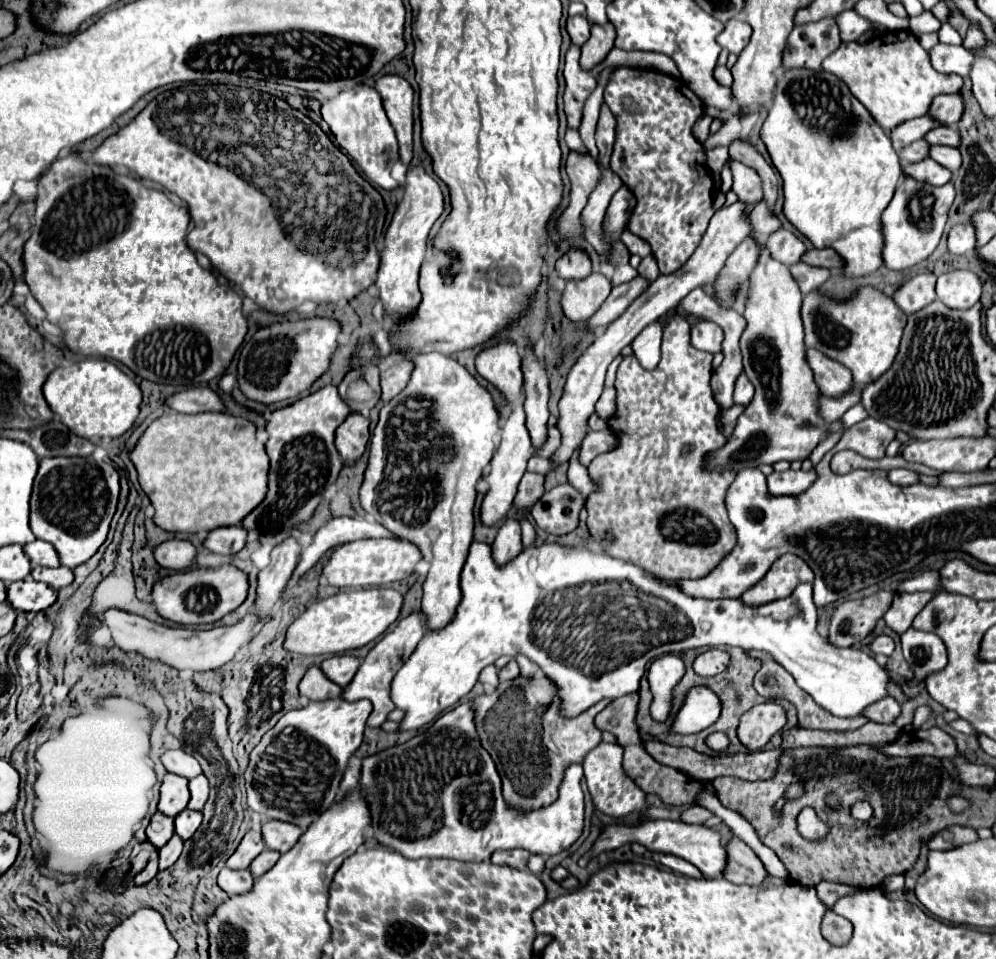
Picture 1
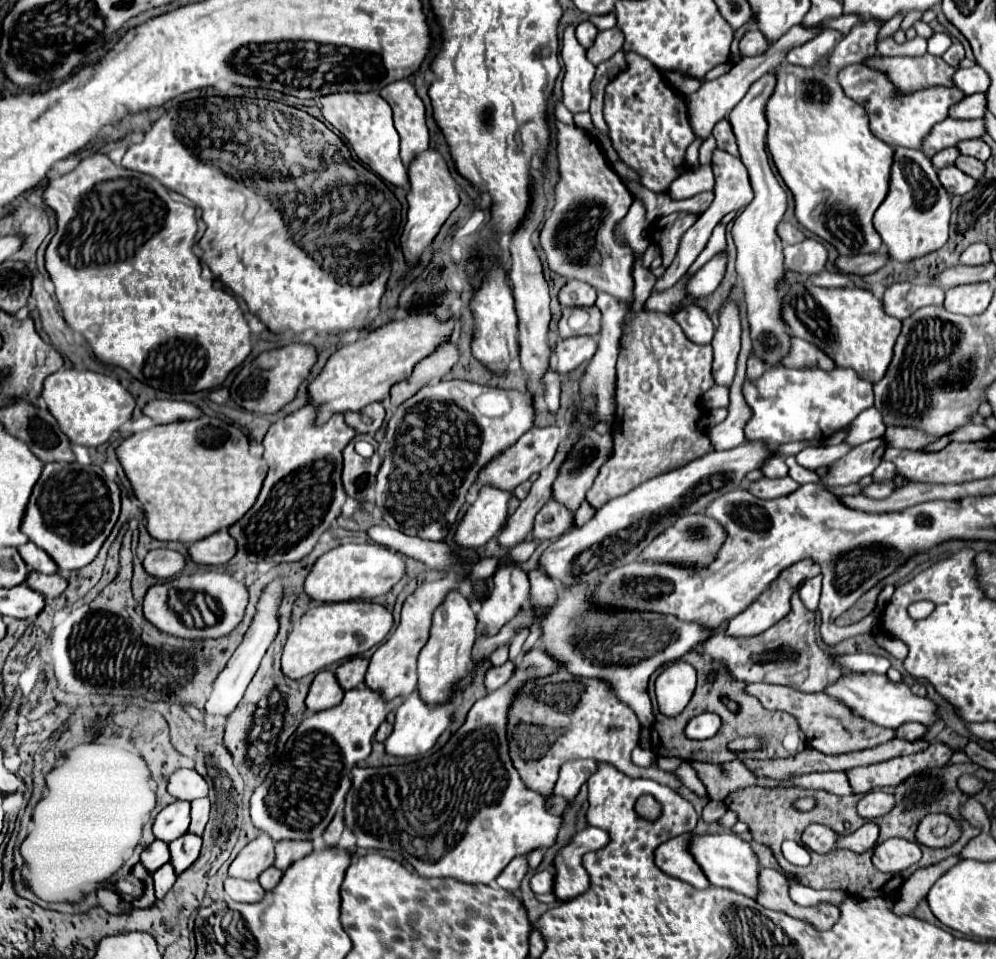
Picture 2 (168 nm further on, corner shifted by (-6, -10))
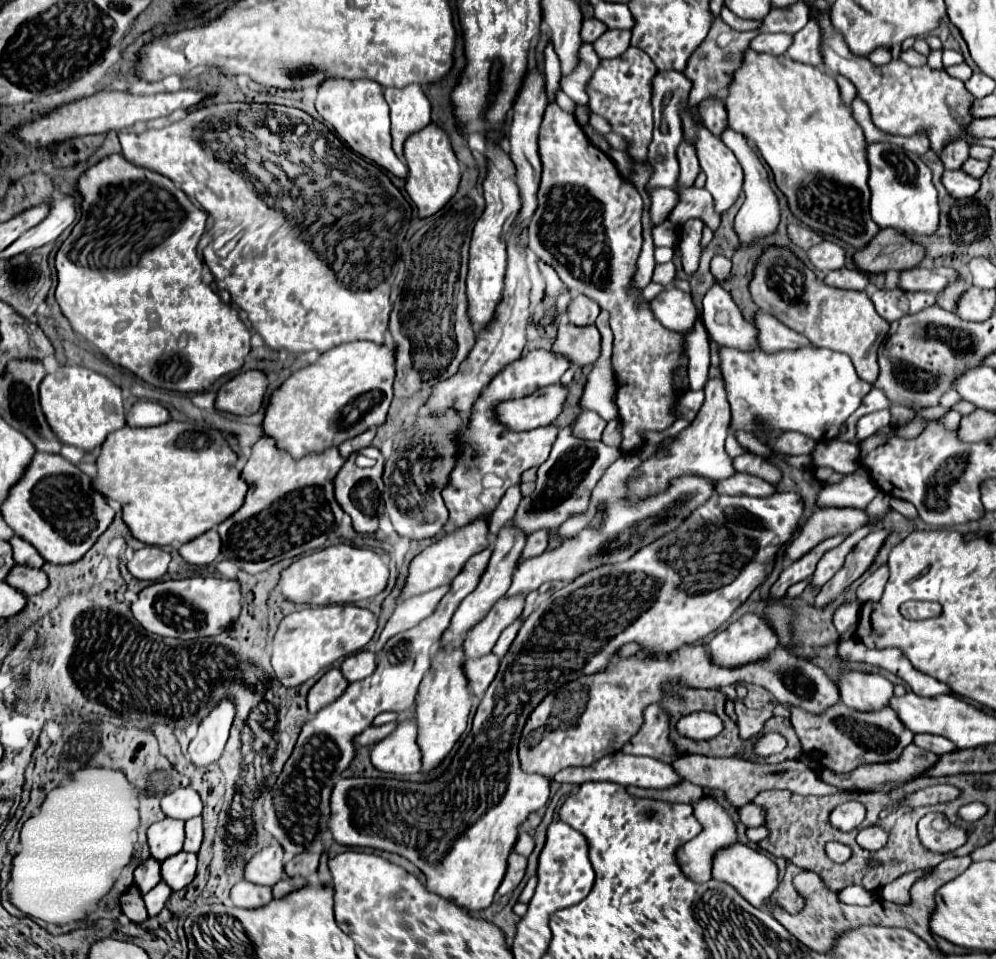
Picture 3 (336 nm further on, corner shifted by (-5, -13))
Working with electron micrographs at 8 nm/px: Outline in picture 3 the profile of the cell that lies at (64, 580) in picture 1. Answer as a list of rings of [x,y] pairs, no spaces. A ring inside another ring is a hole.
[[[15,564],[5,582],[17,590],[21,590],[25,596],[33,596],[43,592],[49,586],[47,574],[41,568],[29,568],[29,566],[19,566]]]

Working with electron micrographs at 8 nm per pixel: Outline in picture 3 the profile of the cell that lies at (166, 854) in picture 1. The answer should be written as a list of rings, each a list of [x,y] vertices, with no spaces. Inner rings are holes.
[[[165,882],[157,884],[157,888],[153,888],[149,894],[143,896],[143,900],[145,900],[145,908],[147,908],[147,914],[149,914],[149,916],[159,914],[161,908],[165,906],[165,902],[167,902],[169,896],[171,896],[171,888],[165,886]]]

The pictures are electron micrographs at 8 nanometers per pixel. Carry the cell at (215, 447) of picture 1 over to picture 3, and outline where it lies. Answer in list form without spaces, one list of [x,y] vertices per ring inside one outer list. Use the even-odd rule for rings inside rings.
[[[173,420],[151,428],[125,426],[109,434],[101,444],[93,490],[121,504],[123,522],[127,524],[133,538],[153,546],[179,546],[197,538],[205,530],[211,530],[241,508],[249,486],[241,480],[235,462],[237,456],[223,440],[221,432],[207,426]]]

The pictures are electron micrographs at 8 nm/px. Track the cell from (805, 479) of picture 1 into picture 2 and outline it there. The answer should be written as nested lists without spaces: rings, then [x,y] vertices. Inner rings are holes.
[[[782,477],[782,479],[760,479],[760,481],[754,481],[748,485],[748,491],[760,499],[776,499],[776,497],[786,497],[790,493],[794,493],[800,483],[792,483],[794,479],[790,477]]]

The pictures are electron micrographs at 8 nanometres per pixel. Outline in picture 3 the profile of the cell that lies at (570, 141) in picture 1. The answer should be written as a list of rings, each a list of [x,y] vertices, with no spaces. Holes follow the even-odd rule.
[[[549,40],[547,48],[545,48],[545,78],[547,78],[547,94],[549,100],[555,100],[555,90],[559,88],[559,76],[561,76],[561,64],[559,64],[559,56],[553,50],[553,42]]]

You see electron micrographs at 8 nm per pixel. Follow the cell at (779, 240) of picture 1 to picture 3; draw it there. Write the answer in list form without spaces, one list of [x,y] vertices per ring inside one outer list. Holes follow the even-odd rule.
[[[821,242],[817,246],[813,246],[809,250],[809,260],[811,264],[821,270],[821,272],[827,272],[827,270],[839,270],[845,266],[845,248],[841,248],[839,244],[835,242]]]

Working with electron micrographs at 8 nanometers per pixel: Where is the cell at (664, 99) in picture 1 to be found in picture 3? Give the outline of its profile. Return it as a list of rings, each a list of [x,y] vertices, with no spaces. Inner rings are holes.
[[[631,46],[627,48],[625,54],[617,58],[601,60],[597,70],[593,72],[593,78],[589,78],[589,86],[587,86],[591,112],[603,116],[613,126],[613,132],[623,134],[631,142],[629,154],[639,162],[647,160],[647,146],[651,142],[651,132],[653,132],[651,80],[655,74],[657,68],[653,66],[651,58],[643,50]]]

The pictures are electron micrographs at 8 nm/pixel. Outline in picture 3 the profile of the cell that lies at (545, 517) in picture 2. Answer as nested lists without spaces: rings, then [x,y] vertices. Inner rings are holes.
[[[537,530],[537,532],[529,534],[519,562],[527,560],[527,558],[533,558],[533,556],[539,556],[541,552],[545,552],[545,548],[547,548],[547,530]]]

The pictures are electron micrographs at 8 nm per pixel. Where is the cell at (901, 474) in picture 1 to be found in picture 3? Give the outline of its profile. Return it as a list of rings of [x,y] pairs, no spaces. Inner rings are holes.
[[[853,472],[847,474],[841,482],[823,486],[823,490],[817,496],[815,506],[853,506],[853,508],[865,508],[875,496],[879,488],[869,478],[869,474]]]

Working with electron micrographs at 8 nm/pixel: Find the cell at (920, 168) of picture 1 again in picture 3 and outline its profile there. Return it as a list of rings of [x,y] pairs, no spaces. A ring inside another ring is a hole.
[[[945,170],[943,186],[953,198],[971,198],[979,190],[979,180],[965,174],[963,170]]]

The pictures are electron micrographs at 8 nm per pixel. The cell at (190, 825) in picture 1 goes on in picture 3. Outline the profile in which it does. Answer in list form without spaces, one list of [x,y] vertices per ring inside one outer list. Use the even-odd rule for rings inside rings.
[[[179,852],[165,862],[161,862],[161,878],[165,884],[169,884],[171,890],[183,890],[193,882],[195,878],[195,866],[197,866],[197,854]]]

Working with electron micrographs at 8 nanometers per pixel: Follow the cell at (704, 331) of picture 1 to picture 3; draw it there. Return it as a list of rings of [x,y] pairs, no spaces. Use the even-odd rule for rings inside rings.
[[[673,284],[667,286],[659,296],[655,296],[651,302],[647,302],[653,316],[667,326],[673,332],[689,332],[693,322],[697,320],[699,312],[691,300],[689,294],[681,292]]]

